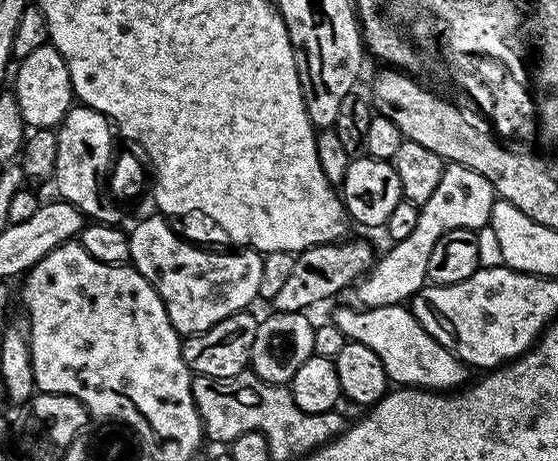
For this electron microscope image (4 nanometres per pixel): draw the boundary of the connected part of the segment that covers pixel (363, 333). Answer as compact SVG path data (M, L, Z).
M404 304L377 308L347 307L338 309L330 316L331 323L342 330L345 341L370 346L370 350L382 358L382 366L393 385L425 390L456 390L465 383L464 361L426 334L418 318L414 318L411 307Z

